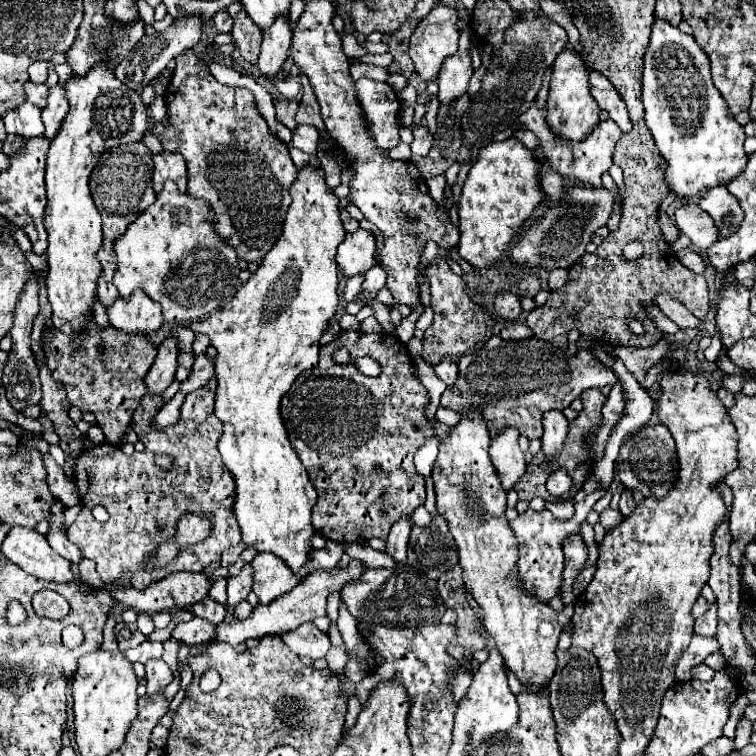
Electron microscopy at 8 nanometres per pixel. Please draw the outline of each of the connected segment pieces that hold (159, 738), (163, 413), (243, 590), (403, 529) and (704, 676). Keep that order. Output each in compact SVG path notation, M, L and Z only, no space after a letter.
M156 725L156 727L152 729L152 737L150 737L152 745L154 745L154 747L164 747L164 745L166 745L166 739L168 739L168 729L162 727L162 725Z
M176 393L158 413L156 417L152 419L152 427L154 429L164 429L168 425L174 425L178 419L180 419L180 405L184 401L184 393Z
M244 565L242 571L228 579L228 611L234 611L234 607L248 597L252 591L252 565Z
M410 517L400 519L400 521L390 529L390 535L388 535L388 541L386 541L386 553L388 553L396 563L402 563L402 561L406 559L406 545L408 545L410 529L412 529Z
M704 663L692 667L690 673L692 673L692 679L698 679L698 681L710 681L714 677L714 671L708 665L704 665Z

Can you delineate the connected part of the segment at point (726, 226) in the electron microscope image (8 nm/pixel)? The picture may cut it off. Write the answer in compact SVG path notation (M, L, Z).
M712 187L700 197L700 207L714 219L716 227L720 229L720 237L734 233L744 219L744 211L740 211L740 203L736 197L724 187Z

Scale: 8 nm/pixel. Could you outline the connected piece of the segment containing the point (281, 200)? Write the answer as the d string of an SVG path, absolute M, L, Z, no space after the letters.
M192 49L175 58L176 67L168 83L168 93L164 93L168 107L168 125L154 123L152 133L160 139L162 147L176 151L186 159L188 167L188 193L196 199L210 201L216 213L216 231L224 237L238 253L240 259L252 263L260 261L276 243L282 233L286 209L290 205L290 187L298 175L294 167L288 145L282 143L268 127L260 111L256 109L254 95L248 89L226 87L218 83L204 61L195 56Z

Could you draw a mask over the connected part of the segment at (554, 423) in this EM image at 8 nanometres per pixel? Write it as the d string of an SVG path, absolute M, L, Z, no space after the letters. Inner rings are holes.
M552 409L544 413L542 425L544 425L542 449L546 455L556 455L564 447L564 439L568 433L568 419L564 417L562 411Z

